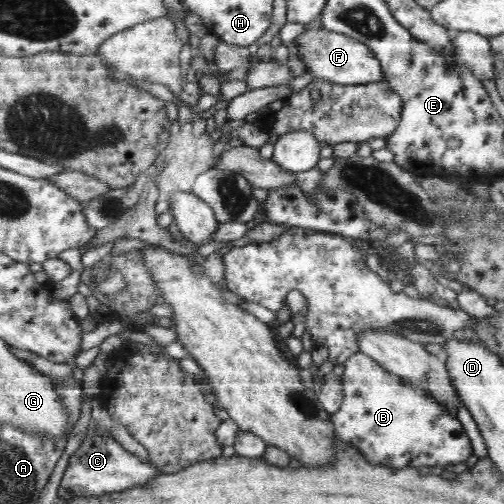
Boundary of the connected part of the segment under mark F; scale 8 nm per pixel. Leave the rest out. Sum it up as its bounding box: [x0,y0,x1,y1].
[293,29,383,84]

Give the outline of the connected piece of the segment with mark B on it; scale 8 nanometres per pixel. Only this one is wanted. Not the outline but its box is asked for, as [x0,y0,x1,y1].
[331,351,473,468]

